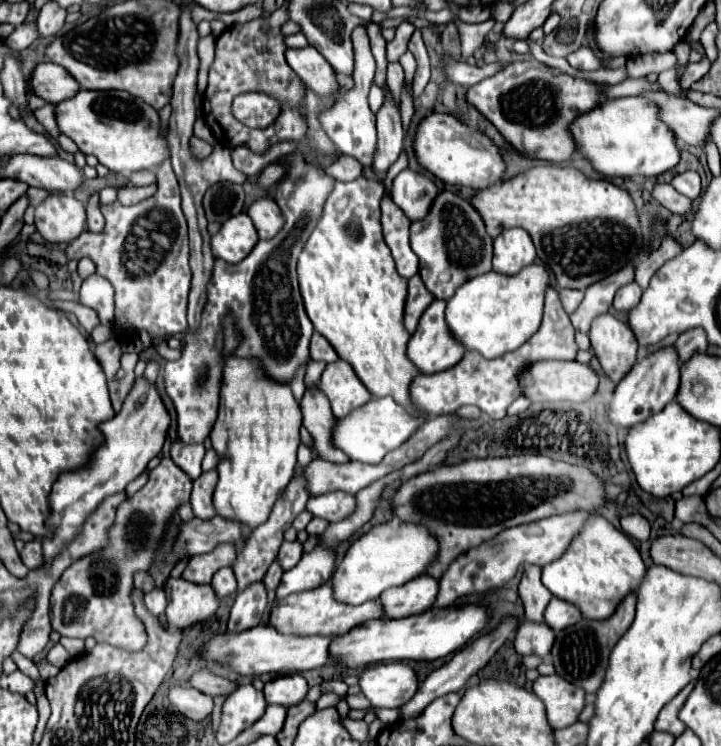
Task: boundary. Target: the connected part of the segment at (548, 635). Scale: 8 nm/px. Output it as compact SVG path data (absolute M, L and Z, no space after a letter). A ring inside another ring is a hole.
M527 619L521 621L515 635L515 651L519 655L539 655L547 657L553 645L553 631L545 623L529 623Z

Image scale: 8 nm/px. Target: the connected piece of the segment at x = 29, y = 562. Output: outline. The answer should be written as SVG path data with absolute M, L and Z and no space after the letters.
M29 541L25 543L25 549L21 551L21 559L27 565L27 569L37 569L41 565L41 541Z

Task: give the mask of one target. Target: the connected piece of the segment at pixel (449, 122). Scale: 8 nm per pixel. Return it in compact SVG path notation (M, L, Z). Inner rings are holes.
M441 113L427 115L417 127L413 149L419 165L429 173L433 173L443 183L483 189L503 179L505 161L501 159L495 143L481 131L463 125L453 115Z

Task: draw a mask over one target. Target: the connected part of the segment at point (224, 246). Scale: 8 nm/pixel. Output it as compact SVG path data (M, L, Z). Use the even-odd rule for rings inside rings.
M241 213L233 219L227 219L221 231L211 239L213 255L227 263L239 263L249 255L249 251L257 245L259 235L255 231L249 215Z

